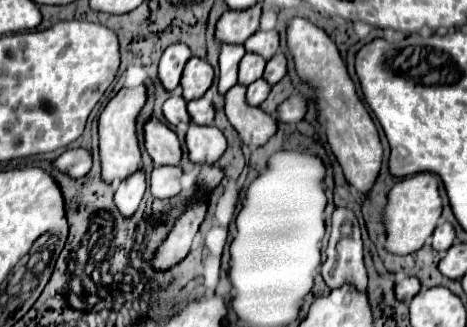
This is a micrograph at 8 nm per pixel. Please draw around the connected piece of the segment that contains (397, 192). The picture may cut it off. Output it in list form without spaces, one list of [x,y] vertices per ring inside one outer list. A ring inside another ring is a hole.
[[[420,172],[396,182],[388,194],[388,206],[384,214],[384,224],[388,232],[386,250],[392,254],[412,254],[420,250],[424,242],[432,236],[440,214],[442,214],[442,198],[436,174]]]

